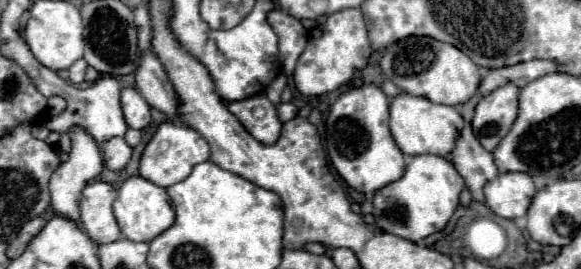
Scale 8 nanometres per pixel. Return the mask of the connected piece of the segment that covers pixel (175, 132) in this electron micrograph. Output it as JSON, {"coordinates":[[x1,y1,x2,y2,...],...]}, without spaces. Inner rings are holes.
{"coordinates":[[165,121,157,127,155,135,151,137,151,141,147,143,147,147,141,155,139,175,159,187,169,187,169,185,183,181,185,177,189,177,189,173,195,165,209,161,209,155,211,155,211,151,209,151,207,141,195,129]]}

